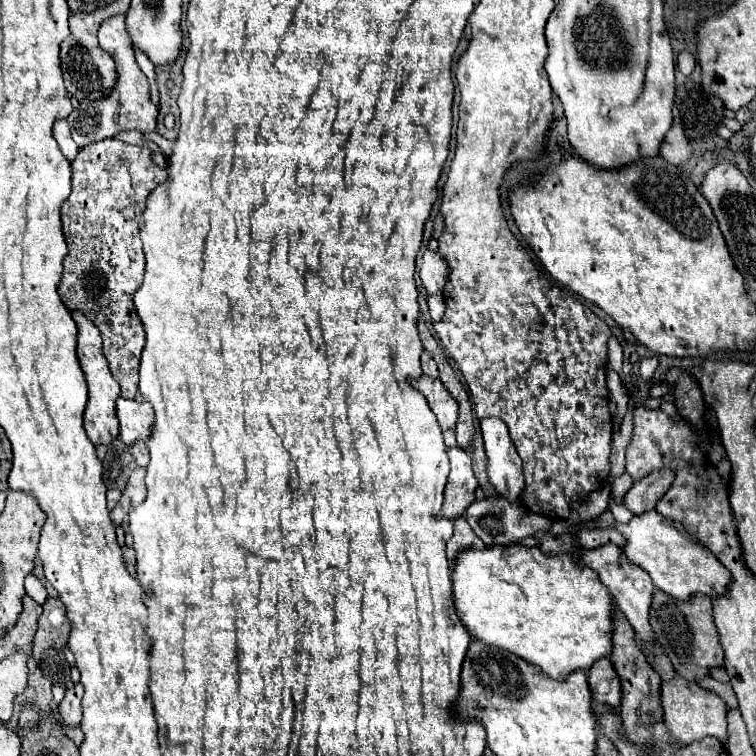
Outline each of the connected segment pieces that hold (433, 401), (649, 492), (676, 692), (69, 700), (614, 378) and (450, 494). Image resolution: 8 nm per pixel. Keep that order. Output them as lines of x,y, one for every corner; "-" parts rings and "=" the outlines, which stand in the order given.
421,375
419,379
409,379
409,383
421,391
431,407
431,411
435,413
439,427
443,431
453,429
457,423
457,401
451,397
451,393
445,389
445,385
441,383
441,379
433,379
427,375
=
661,469
661,471
649,473
645,479
637,481
629,489
629,493
625,495
625,507
631,509
635,515
653,511
657,501
665,495
667,487
673,483
673,477
675,475
669,469
=
673,677
661,687
661,705
665,711
665,725
669,727
677,745
689,745
693,741
701,741
705,737
715,737
719,741
727,741
727,705
725,701
697,683
689,683
683,677
=
75,683
71,689
67,689
65,699
61,701
61,717
65,725
79,725
81,723
81,697
84,694
84,687
81,683
=
609,369
609,371
607,371
607,387
609,387
611,401
615,401
615,403
617,403
617,417
615,417
615,421
617,421
617,423
621,423
621,421
623,421
623,415
625,415
625,411
627,411
629,393
627,393
627,389
625,389
625,385
623,385
621,377
619,377
613,369
=
451,447
447,455
451,463
451,473
445,485
445,503
437,517
457,519
463,517
465,509
475,501
475,489
479,487
479,483
471,469
471,457
463,449

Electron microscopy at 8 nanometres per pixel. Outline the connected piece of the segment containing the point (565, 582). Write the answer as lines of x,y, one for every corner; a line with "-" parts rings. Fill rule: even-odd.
519,543
485,551
467,549
455,559
453,597
457,615
473,637
525,657
525,661
541,667
553,679
563,679
579,669
589,671
597,659
611,655
613,597
597,573
583,565
577,555
549,555
539,547
529,549

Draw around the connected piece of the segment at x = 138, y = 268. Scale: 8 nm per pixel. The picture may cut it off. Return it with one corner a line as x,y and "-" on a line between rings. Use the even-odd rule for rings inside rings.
105,139
83,147
71,163
73,189
61,207
61,225
69,253
63,259
63,275
57,291
69,311
83,313
99,327
103,337
103,355
107,357
109,369
121,387
121,397
125,399
133,399
139,391
137,369
145,347
145,331
133,305
133,293
139,289
145,269
145,255
139,239
139,217
145,209
147,195
167,177
167,169
157,167
151,161
151,155
149,147
137,147
117,139

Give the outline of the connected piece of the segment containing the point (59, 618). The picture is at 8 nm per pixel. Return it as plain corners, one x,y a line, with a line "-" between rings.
47,597
33,641
33,657
49,679
69,679
69,663
61,651
67,643
69,631
71,623
63,601

